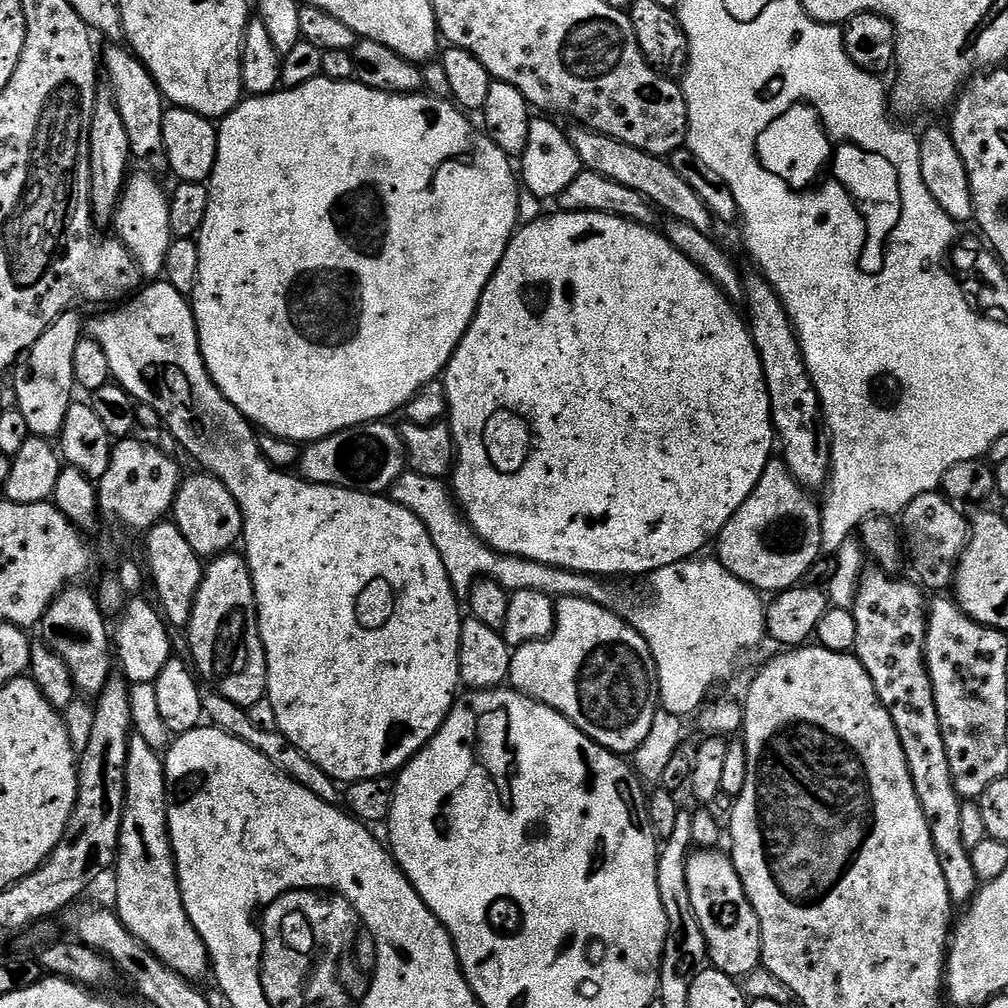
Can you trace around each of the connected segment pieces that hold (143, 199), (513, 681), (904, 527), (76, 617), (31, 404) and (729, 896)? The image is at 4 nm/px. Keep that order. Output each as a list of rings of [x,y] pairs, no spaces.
[[[132,174],[127,177],[114,213],[115,235],[136,260],[141,273],[148,278],[156,278],[163,273],[164,259],[174,239],[170,230],[169,199],[169,193],[160,189],[154,177]]]
[[[565,596],[557,599],[555,605],[556,624],[551,634],[544,640],[519,645],[513,651],[508,671],[511,687],[523,696],[562,713],[577,730],[589,736],[594,743],[617,754],[635,753],[646,734],[650,734],[650,722],[654,715],[654,680],[642,655],[643,640],[631,624],[621,617],[620,621],[614,613],[607,612],[607,607],[596,604],[593,600],[583,600],[580,596]]]
[[[934,491],[914,498],[914,502],[907,504],[899,513],[898,527],[906,553],[906,576],[921,590],[940,594],[947,584],[949,587],[953,583],[956,565],[970,535],[969,521],[964,521],[959,510],[955,503]]]
[[[69,586],[55,596],[40,620],[38,633],[44,639],[43,647],[50,649],[66,666],[73,689],[81,697],[95,698],[108,681],[114,656],[110,651],[110,628],[104,625],[105,613],[100,611],[95,595],[80,587],[84,586]]]
[[[76,310],[66,311],[44,331],[34,346],[19,356],[10,369],[12,392],[16,395],[14,407],[22,414],[33,437],[56,438],[60,435],[62,422],[66,422],[66,410],[74,402],[72,359],[80,339],[80,316]]]
[[[696,850],[689,855],[686,866],[686,886],[690,886],[690,906],[694,910],[694,918],[704,935],[711,967],[717,968],[727,976],[743,978],[749,976],[751,972],[755,972],[762,964],[760,959],[760,919],[756,917],[750,906],[748,895],[744,893],[744,887],[731,859],[725,853],[723,856],[718,851]]]

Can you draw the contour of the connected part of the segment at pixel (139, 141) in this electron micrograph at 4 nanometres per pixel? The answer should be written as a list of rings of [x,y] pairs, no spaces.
[[[108,46],[105,47],[105,52],[102,52],[102,72],[108,75],[108,84],[107,87],[110,89],[112,96],[116,99],[116,106],[118,108],[118,114],[122,116],[122,126],[126,128],[126,138],[128,139],[128,150],[129,153],[133,157],[144,155],[144,156],[152,156],[156,155],[157,158],[163,157],[164,155],[164,143],[162,142],[162,134],[160,133],[160,123],[164,121],[164,114],[166,111],[166,101],[163,96],[160,95],[160,89],[156,87],[156,83],[154,82],[154,78],[151,74],[146,70],[146,66],[140,63],[139,60],[136,59],[135,55],[131,51],[128,51],[125,47],[122,46]]]

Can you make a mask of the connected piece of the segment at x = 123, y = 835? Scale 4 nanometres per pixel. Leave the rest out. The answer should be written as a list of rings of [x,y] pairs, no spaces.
[[[133,735],[124,753],[124,809],[120,823],[120,837],[116,851],[116,905],[114,911],[130,930],[135,940],[147,946],[166,967],[188,982],[200,982],[210,972],[208,952],[201,938],[193,930],[184,910],[180,883],[176,877],[176,862],[172,858],[172,844],[168,841],[168,786],[164,783],[164,762],[159,751],[147,746],[140,736]]]

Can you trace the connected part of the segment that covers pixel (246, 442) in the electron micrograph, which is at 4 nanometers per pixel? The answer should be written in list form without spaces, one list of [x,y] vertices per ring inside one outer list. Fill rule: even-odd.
[[[160,278],[155,282],[148,282],[143,285],[129,299],[127,302],[121,303],[113,312],[105,314],[101,320],[96,320],[92,324],[92,332],[90,332],[91,339],[96,340],[98,346],[102,348],[106,356],[106,362],[108,363],[108,370],[111,379],[115,383],[119,384],[129,396],[132,397],[133,401],[137,405],[143,406],[145,404],[148,408],[153,408],[158,415],[164,419],[164,424],[168,427],[168,432],[201,464],[205,473],[214,475],[218,478],[218,482],[222,482],[222,486],[226,486],[226,490],[230,490],[230,494],[234,498],[234,502],[238,502],[240,507],[240,513],[242,514],[242,522],[244,523],[244,530],[242,533],[242,555],[248,562],[248,569],[252,575],[252,593],[256,596],[256,622],[260,626],[260,641],[264,647],[264,657],[266,658],[266,674],[268,675],[268,690],[266,698],[270,702],[270,706],[274,706],[274,718],[276,719],[276,727],[280,734],[284,735],[285,738],[297,748],[298,751],[303,754],[306,759],[310,762],[319,766],[322,771],[329,776],[332,781],[339,782],[344,786],[351,786],[357,784],[360,780],[379,780],[381,778],[391,777],[393,774],[399,773],[400,769],[411,760],[414,754],[418,754],[422,749],[428,745],[430,738],[434,738],[434,734],[442,726],[442,722],[450,714],[452,705],[456,703],[458,699],[458,691],[461,687],[460,683],[460,626],[462,623],[462,615],[460,616],[460,608],[456,605],[458,600],[458,594],[452,588],[452,584],[448,581],[448,575],[444,570],[444,563],[442,562],[438,550],[434,546],[432,539],[430,538],[428,531],[426,530],[420,519],[411,512],[406,510],[402,505],[397,504],[395,500],[389,498],[384,494],[377,494],[375,492],[361,492],[355,488],[339,488],[338,486],[330,486],[329,484],[312,484],[309,480],[303,478],[297,478],[295,475],[289,474],[287,471],[273,468],[272,465],[264,461],[263,456],[260,455],[260,441],[258,439],[258,432],[255,427],[242,415],[231,402],[229,402],[225,396],[220,393],[218,386],[210,378],[210,374],[206,370],[204,365],[204,359],[200,353],[200,343],[198,342],[198,334],[196,333],[196,320],[192,316],[192,306],[189,297],[185,293],[174,290],[174,286],[170,286],[167,280]]]

